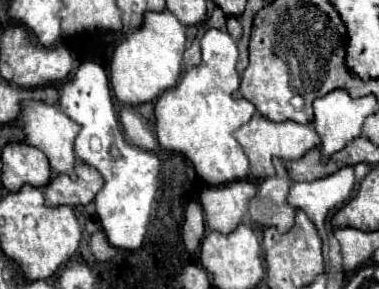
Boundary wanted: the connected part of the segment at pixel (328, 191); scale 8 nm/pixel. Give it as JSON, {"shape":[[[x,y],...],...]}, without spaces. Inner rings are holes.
{"shape":[[[342,167],[334,175],[306,181],[306,183],[292,183],[288,193],[288,203],[296,209],[302,209],[310,221],[316,225],[324,245],[322,249],[328,251],[328,237],[324,229],[324,221],[330,209],[342,205],[354,189],[354,169]]]}

